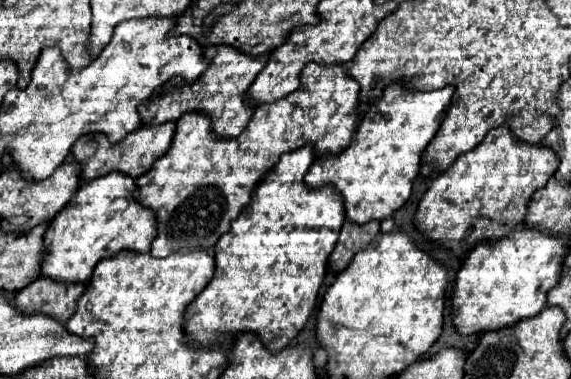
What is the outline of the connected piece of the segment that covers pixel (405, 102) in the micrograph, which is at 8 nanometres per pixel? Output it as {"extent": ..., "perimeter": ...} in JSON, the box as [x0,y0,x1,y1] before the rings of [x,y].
{"extent":[305,83,455,223],"perimeter":[[[401,83],[385,87],[381,99],[377,99],[361,119],[351,145],[339,155],[325,155],[315,159],[309,167],[305,181],[307,187],[333,185],[343,197],[345,217],[351,223],[383,221],[391,217],[411,195],[413,179],[421,167],[421,153],[435,137],[449,105],[455,87],[437,91],[413,91]]]}

